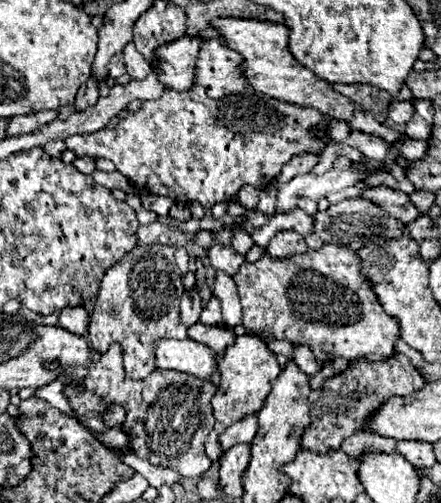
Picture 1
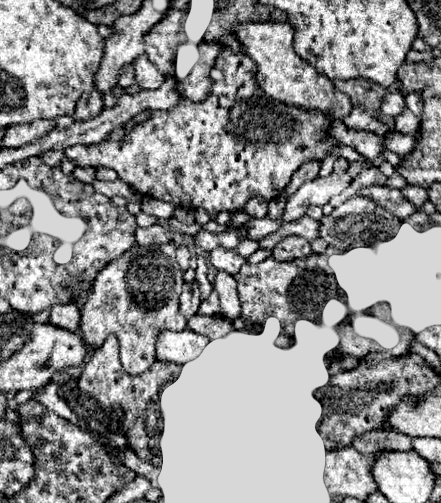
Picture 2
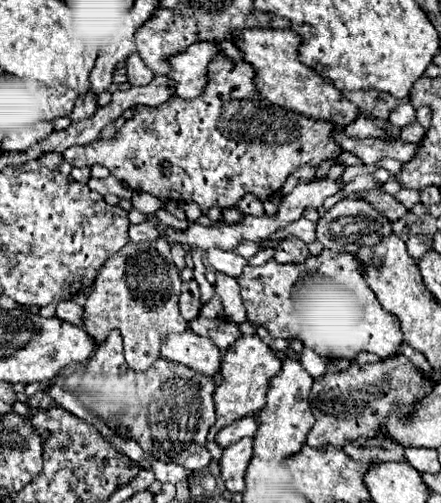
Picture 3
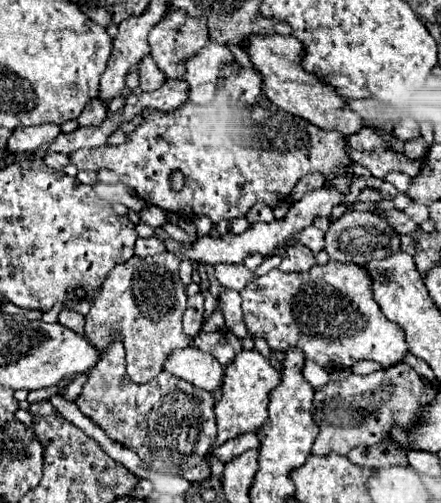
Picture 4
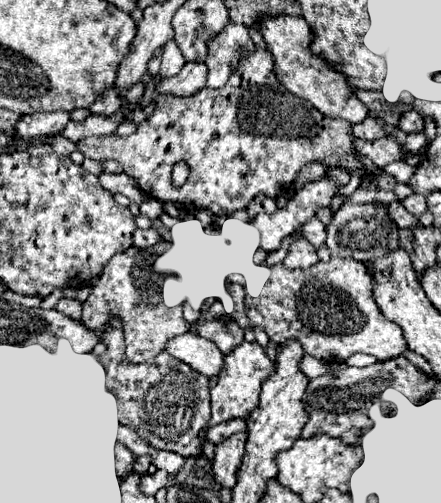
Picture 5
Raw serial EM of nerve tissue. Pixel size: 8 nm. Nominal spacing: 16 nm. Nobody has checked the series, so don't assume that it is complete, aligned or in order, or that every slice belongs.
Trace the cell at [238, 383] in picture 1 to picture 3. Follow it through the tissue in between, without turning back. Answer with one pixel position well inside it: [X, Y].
[247, 368]

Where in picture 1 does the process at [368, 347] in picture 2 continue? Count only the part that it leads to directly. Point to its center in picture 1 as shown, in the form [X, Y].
[322, 301]

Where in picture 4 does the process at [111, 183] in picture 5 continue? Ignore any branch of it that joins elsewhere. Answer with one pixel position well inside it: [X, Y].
[114, 193]

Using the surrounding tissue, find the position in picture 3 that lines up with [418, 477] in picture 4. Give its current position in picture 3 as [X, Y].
[419, 474]

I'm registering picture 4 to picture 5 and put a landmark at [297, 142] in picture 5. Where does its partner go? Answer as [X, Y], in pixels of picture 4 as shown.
[294, 156]

